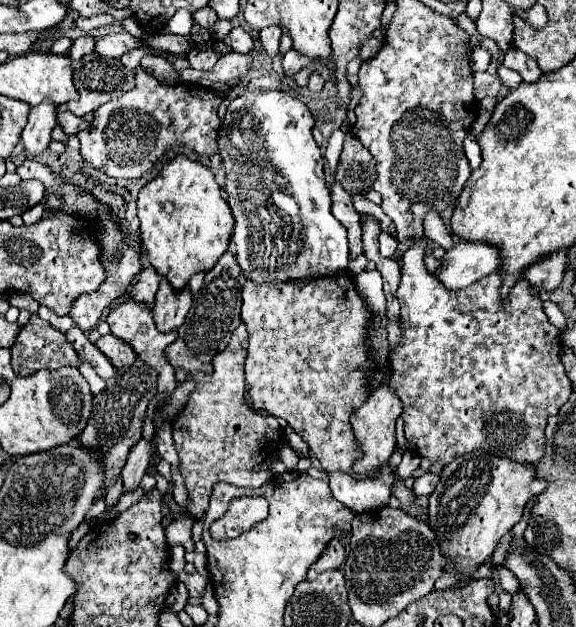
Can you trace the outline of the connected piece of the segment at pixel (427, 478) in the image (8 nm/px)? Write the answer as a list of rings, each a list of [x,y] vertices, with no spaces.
[[[427,472],[427,474],[423,474],[421,478],[415,480],[413,490],[415,490],[415,494],[419,494],[419,496],[429,496],[429,494],[435,490],[435,484],[437,484],[437,482],[439,482],[439,476]]]

